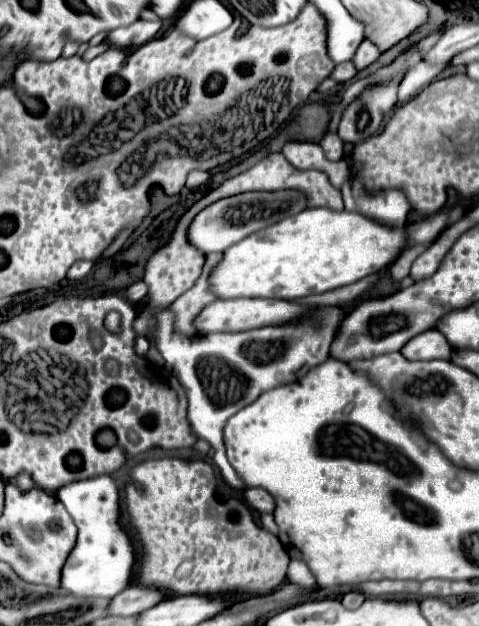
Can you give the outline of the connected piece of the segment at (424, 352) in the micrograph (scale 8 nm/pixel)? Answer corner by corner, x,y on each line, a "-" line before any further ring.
428,330
424,334
414,336
410,342
404,344
400,350
406,360
422,360
422,358
450,359
450,344
438,330

